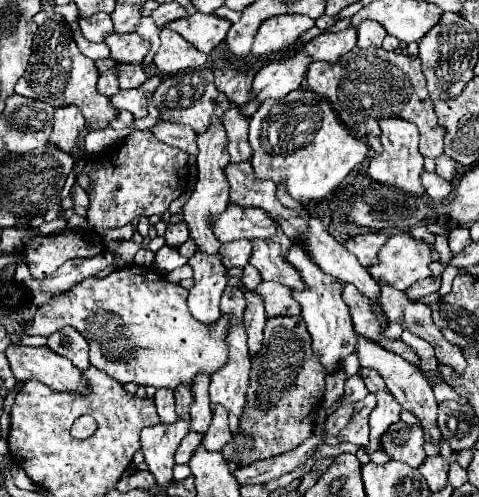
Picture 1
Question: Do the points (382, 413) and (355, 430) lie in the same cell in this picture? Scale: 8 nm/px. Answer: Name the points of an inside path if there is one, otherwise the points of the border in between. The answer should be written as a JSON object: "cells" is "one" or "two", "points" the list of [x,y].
{"cells":"two","points":[[364,448],[369,445],[369,418],[372,409],[374,409],[374,407],[376,406],[376,394]]}

